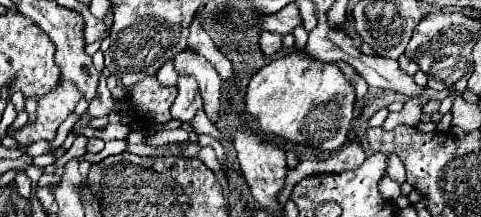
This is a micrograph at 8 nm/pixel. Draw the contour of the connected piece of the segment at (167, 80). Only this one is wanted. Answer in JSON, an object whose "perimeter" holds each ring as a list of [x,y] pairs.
{"perimeter":[[[166,61],[166,63],[162,65],[162,69],[158,71],[156,79],[160,81],[160,85],[176,85],[176,79],[178,79],[178,75],[176,75],[176,71],[174,71],[174,65],[172,65],[172,61]]]}

